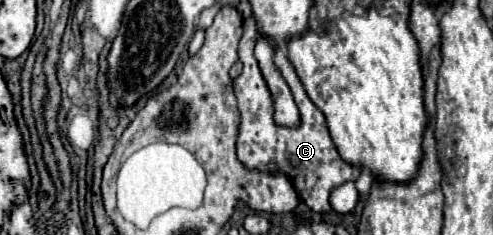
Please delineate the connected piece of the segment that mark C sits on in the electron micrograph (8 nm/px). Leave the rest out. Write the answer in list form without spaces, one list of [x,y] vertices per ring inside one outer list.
[[[251,16],[244,22],[243,35],[238,47],[239,60],[243,62],[243,72],[235,80],[235,96],[237,96],[237,104],[239,104],[239,112],[241,112],[237,156],[251,170],[257,168],[257,170],[267,170],[267,172],[283,172],[297,188],[301,200],[311,210],[329,212],[331,206],[327,200],[329,200],[331,188],[341,186],[349,180],[357,180],[361,170],[347,164],[345,160],[341,160],[341,156],[329,136],[329,130],[327,130],[321,110],[309,100],[299,76],[295,74],[295,68],[291,66],[291,62],[287,62],[287,56],[283,50],[275,52],[275,66],[279,66],[283,78],[291,86],[293,98],[301,112],[301,126],[297,126],[295,130],[275,126],[275,122],[271,118],[271,94],[267,90],[267,84],[263,82],[261,70],[253,56],[257,38],[259,38],[259,32],[257,32],[255,19]]]

